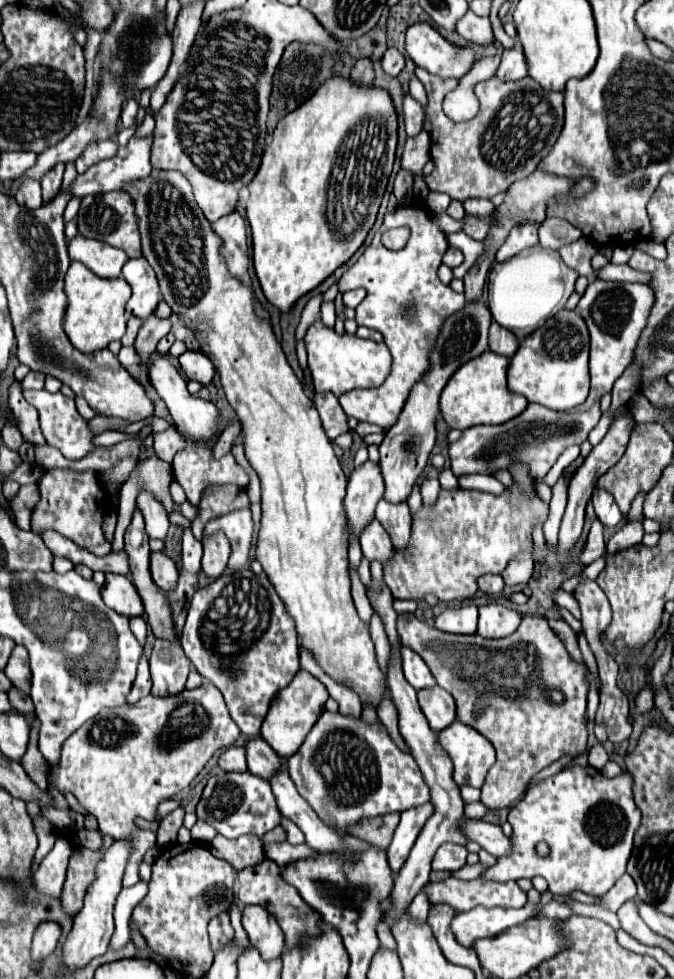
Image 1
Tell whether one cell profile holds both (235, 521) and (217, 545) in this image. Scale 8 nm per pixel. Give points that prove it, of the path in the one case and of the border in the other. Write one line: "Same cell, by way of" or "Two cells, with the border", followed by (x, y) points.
Two cells, with the border (204, 537), (213, 536), (216, 533), (219, 533), (220, 531), (224, 532), (232, 548), (231, 556), (228, 561), (228, 566), (226, 567), (227, 571)

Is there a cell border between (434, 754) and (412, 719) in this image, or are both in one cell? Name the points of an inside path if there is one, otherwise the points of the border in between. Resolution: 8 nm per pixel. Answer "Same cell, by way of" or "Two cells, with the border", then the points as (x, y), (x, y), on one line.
Same cell, by way of (419, 726)

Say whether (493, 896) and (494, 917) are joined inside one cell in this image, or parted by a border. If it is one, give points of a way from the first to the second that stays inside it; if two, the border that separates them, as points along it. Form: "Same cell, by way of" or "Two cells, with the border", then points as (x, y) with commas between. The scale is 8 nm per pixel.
Two cells, with the border (456, 913), (468, 912), (475, 906), (482, 906), (488, 909), (496, 907), (508, 909), (523, 908), (527, 903), (527, 893)

